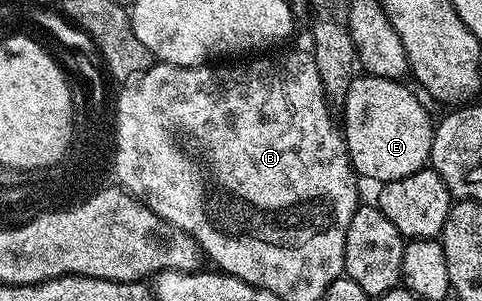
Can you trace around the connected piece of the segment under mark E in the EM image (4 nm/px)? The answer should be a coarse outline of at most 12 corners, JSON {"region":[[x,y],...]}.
{"region":[[356,75],[350,166],[384,184],[429,162],[434,119],[394,78]]}

